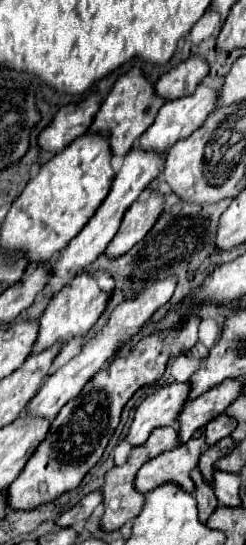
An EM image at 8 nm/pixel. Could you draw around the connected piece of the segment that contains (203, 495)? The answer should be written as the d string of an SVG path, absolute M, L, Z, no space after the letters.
M192 471L192 477L194 477L194 483L196 483L196 501L198 501L198 519L200 523L206 523L206 519L212 515L212 511L218 507L218 499L214 497L214 491L208 483L204 483L200 471Z

